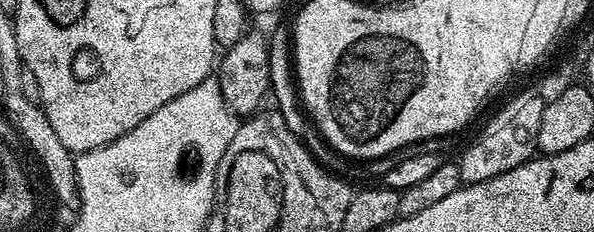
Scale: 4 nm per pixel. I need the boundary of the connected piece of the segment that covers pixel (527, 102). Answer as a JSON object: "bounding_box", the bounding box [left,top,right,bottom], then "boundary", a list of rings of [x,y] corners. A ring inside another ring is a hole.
{"bounding_box":[456,95,544,184],"boundary":[[[511,95],[511,100],[483,126],[482,133],[463,150],[462,157],[457,157],[456,163],[462,175],[462,183],[475,184],[476,182],[484,182],[488,178],[496,178],[496,174],[512,170],[523,164],[525,160],[531,159],[538,146],[540,118],[544,118],[544,108],[538,100],[531,96]]]}

